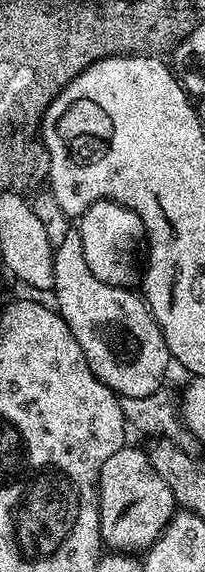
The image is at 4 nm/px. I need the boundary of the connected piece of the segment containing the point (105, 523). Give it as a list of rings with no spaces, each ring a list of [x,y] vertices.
[[[124,447],[113,451],[99,472],[99,530],[103,544],[111,551],[146,551],[160,537],[171,518],[177,512],[177,502],[173,491],[165,487],[165,479],[153,471],[153,463],[142,448]]]

